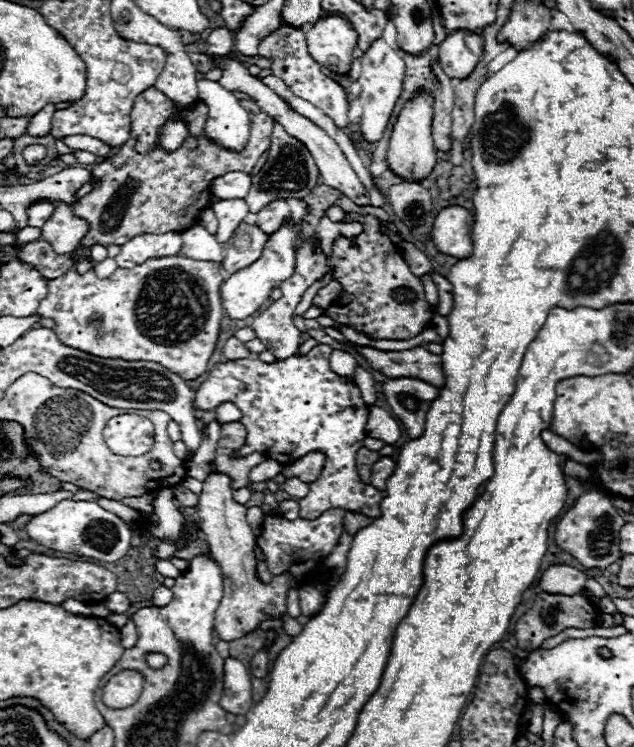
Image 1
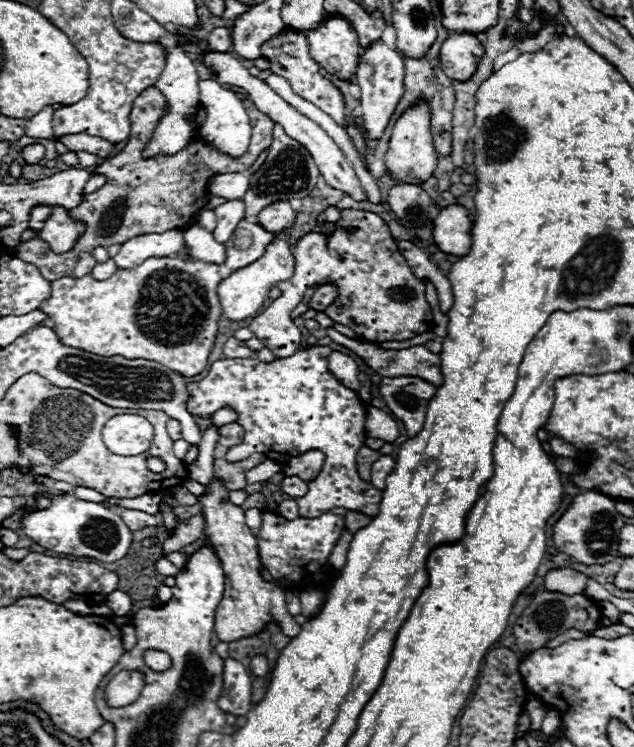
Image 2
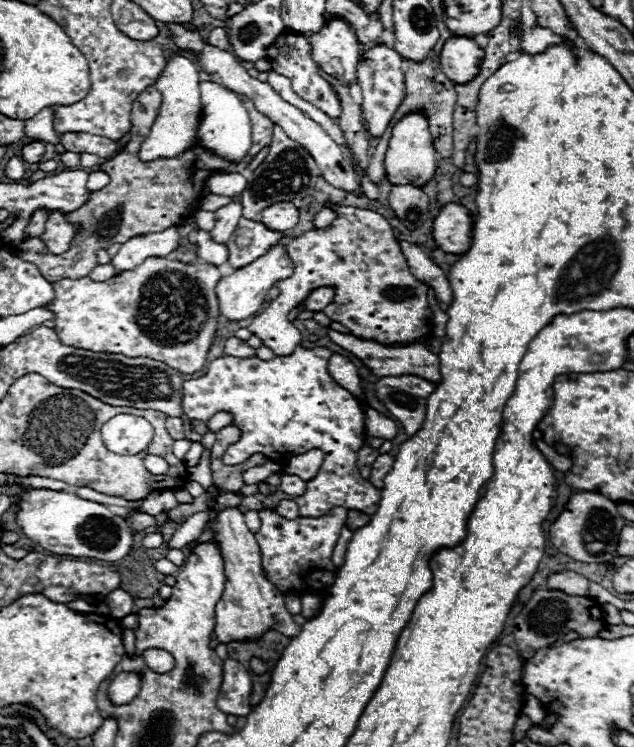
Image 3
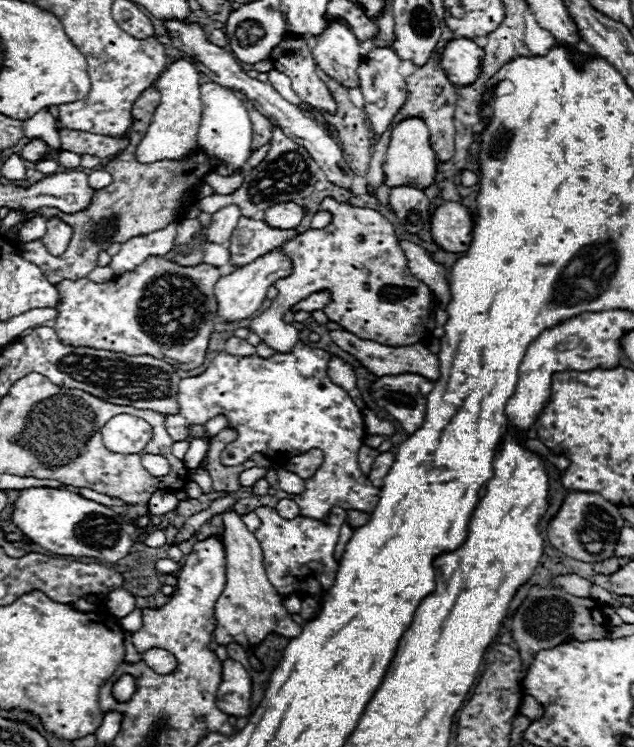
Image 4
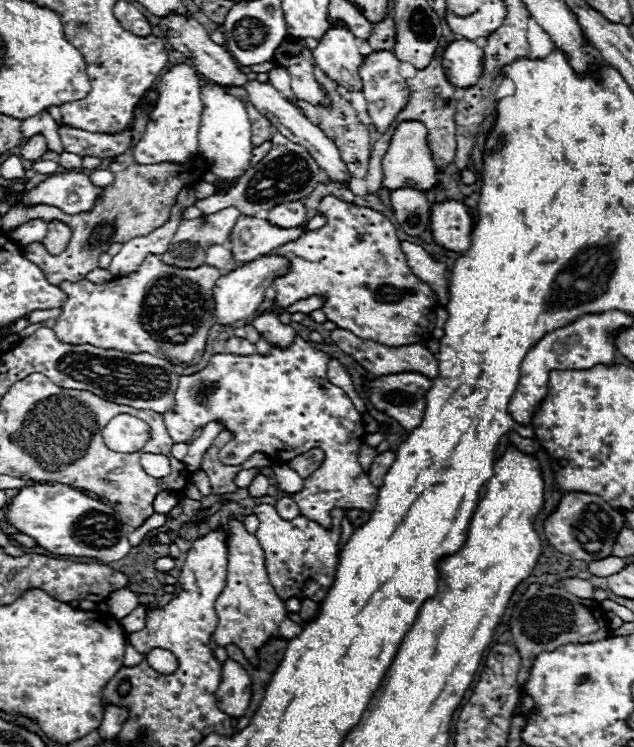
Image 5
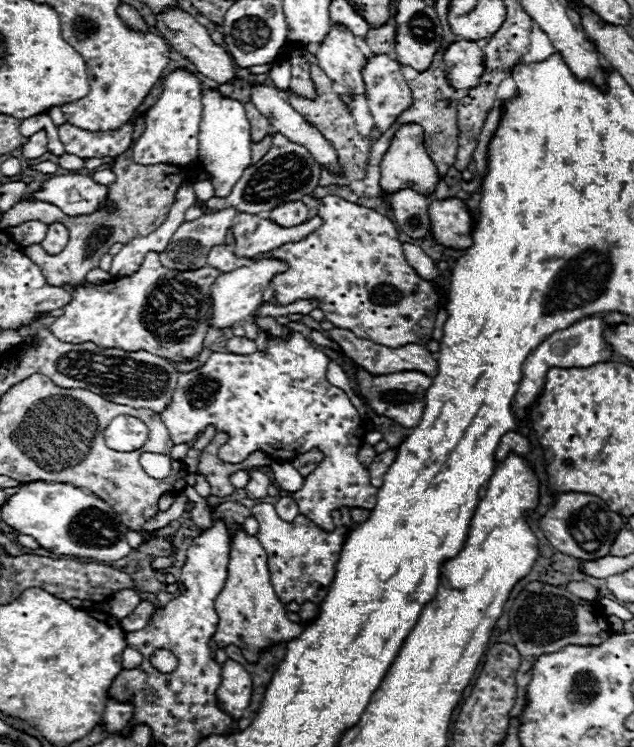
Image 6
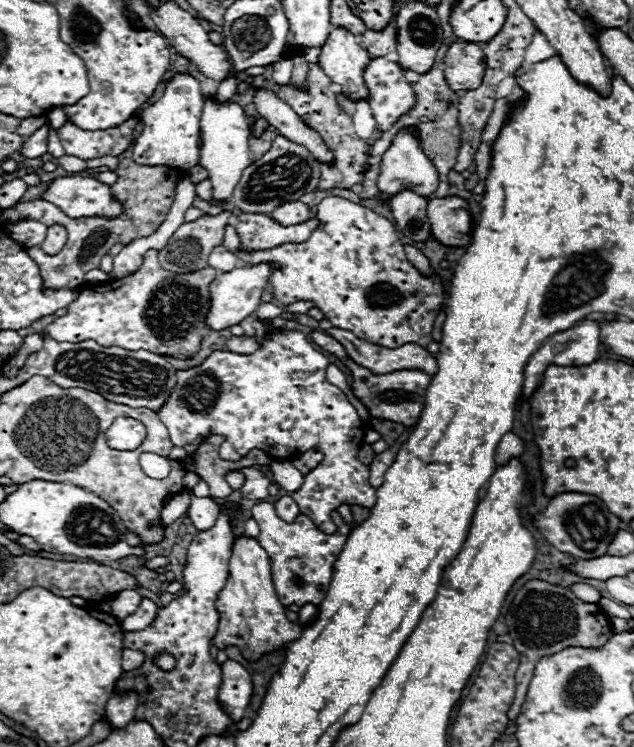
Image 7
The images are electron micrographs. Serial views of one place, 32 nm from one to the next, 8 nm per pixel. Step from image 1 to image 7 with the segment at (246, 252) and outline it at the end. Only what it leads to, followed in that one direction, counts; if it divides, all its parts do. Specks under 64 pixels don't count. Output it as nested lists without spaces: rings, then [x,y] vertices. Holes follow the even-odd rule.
[[[238,214],[234,226],[244,252],[270,250],[288,242],[302,242],[318,228],[318,218],[310,218],[298,226],[280,226],[264,214]]]

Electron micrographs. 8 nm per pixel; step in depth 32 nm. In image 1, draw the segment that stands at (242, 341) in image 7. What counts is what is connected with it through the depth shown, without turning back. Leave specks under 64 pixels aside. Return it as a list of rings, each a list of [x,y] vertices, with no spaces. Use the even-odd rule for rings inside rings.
[[[234,336],[226,340],[226,346],[224,346],[222,354],[226,356],[226,360],[238,360],[238,358],[248,358],[250,356],[246,346],[238,338],[234,338]]]

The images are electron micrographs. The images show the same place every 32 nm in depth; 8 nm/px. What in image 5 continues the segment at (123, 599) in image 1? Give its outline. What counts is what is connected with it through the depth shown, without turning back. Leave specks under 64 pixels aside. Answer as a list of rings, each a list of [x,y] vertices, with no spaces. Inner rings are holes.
[[[120,588],[108,596],[106,604],[108,604],[108,612],[120,620],[138,606],[138,596],[134,592],[130,592],[128,588]]]

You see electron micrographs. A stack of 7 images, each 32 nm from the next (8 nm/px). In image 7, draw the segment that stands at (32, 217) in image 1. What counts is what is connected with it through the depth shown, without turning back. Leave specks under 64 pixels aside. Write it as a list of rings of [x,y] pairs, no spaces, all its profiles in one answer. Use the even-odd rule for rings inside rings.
[[[24,220],[18,224],[8,224],[4,230],[12,240],[18,240],[22,246],[38,246],[46,238],[48,226],[38,220]]]

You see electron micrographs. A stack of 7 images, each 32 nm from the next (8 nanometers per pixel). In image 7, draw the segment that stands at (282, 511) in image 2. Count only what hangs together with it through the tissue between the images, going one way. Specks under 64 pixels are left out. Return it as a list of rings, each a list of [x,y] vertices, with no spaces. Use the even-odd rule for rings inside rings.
[[[282,496],[282,498],[274,504],[274,508],[276,508],[276,514],[278,514],[282,520],[286,520],[286,522],[292,522],[292,520],[300,514],[298,504],[296,504],[290,496]]]

